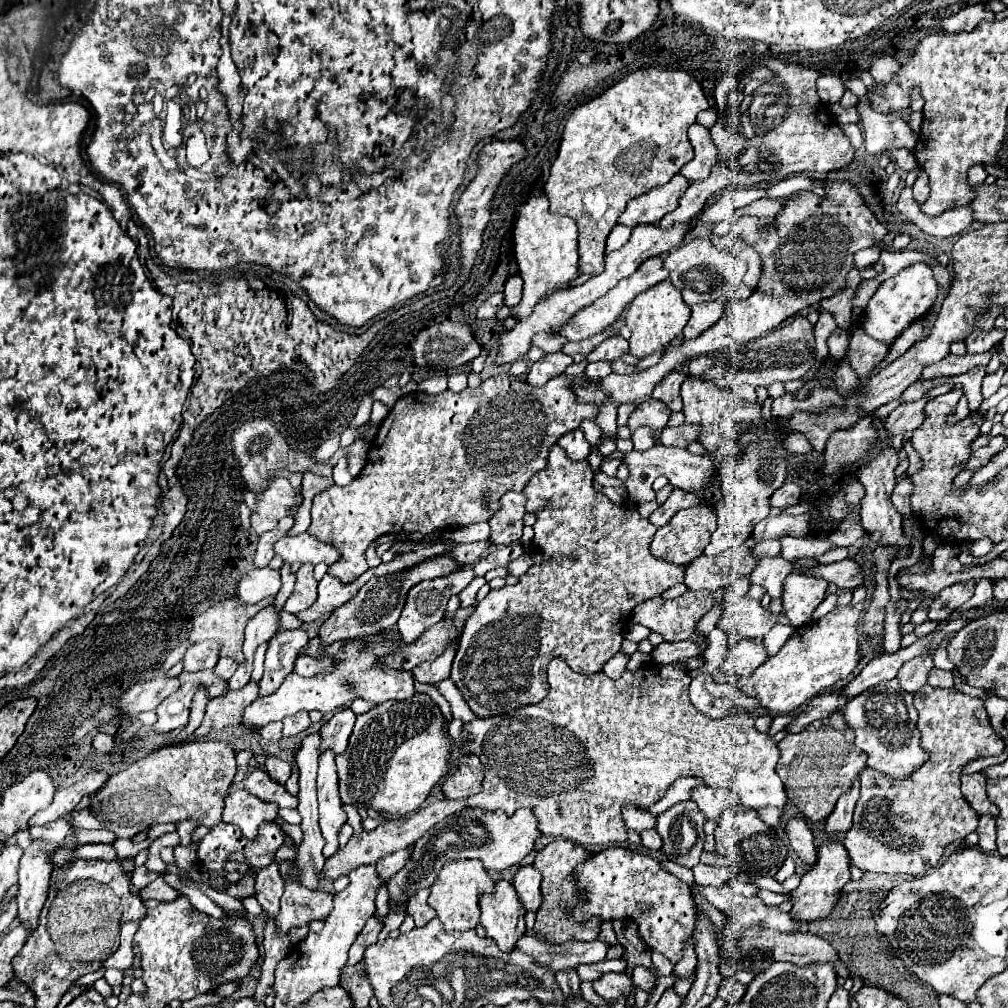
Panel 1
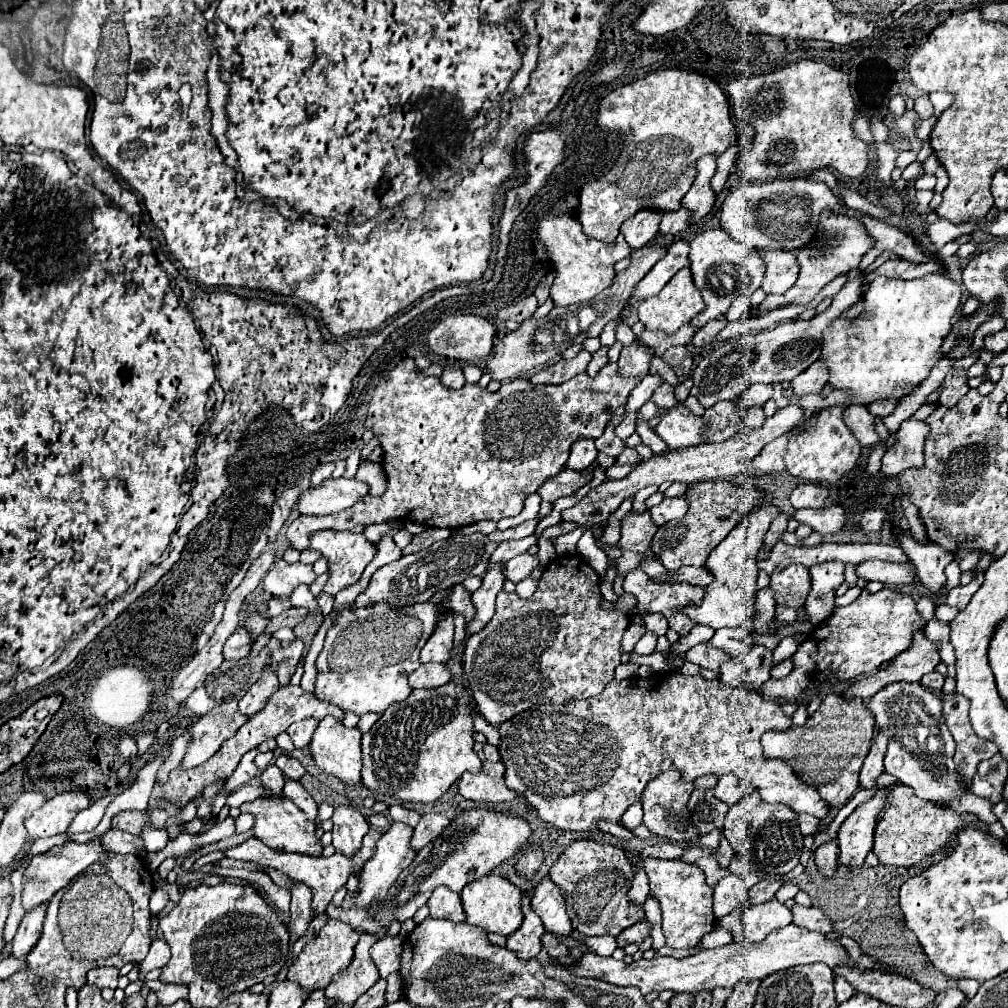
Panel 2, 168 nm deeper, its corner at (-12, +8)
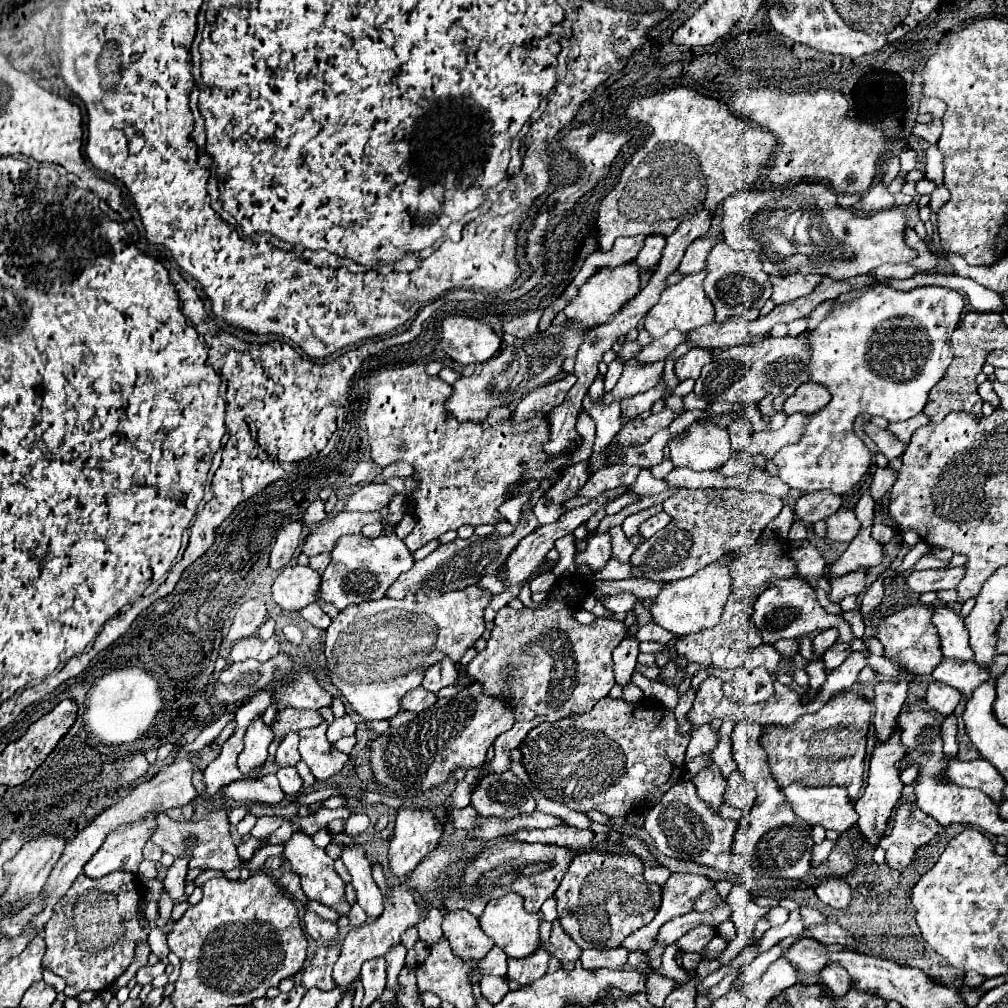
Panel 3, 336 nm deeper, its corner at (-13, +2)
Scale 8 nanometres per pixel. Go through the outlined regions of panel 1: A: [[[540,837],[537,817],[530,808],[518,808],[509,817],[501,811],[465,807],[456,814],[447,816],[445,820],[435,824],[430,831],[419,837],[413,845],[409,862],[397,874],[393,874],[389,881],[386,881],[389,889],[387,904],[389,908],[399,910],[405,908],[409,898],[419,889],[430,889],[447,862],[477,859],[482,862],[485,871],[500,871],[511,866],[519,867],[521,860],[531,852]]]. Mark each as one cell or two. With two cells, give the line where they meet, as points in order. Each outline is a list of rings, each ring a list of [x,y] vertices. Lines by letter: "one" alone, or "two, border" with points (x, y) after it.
A: one

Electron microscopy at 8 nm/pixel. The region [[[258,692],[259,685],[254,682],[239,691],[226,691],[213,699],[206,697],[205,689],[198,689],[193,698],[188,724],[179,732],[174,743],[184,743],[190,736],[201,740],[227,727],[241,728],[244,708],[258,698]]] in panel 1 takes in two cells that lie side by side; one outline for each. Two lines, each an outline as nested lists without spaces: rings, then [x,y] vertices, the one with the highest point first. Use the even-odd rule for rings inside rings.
[[[252,682],[239,691],[226,691],[220,697],[209,699],[203,722],[192,734],[194,739],[201,740],[227,727],[241,728],[244,708],[258,698],[258,692],[258,683]]]
[[[198,689],[195,697],[193,698],[188,724],[185,728],[182,728],[181,732],[179,732],[179,735],[175,739],[174,743],[184,743],[188,741],[188,737],[192,736],[195,730],[201,726],[207,702],[209,702],[209,699],[206,697],[205,689]]]

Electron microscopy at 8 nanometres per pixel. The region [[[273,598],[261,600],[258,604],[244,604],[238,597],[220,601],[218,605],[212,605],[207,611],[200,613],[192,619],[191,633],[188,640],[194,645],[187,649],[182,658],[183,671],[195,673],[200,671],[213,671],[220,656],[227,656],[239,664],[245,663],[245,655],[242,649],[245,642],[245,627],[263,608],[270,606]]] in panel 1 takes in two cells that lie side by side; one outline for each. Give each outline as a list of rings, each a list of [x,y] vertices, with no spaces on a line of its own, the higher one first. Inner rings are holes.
[[[238,597],[220,601],[218,605],[212,605],[207,611],[200,613],[192,619],[191,633],[188,633],[188,640],[192,643],[213,639],[220,641],[220,656],[227,656],[239,664],[245,663],[245,655],[242,649],[245,642],[245,627],[263,608],[270,606],[273,598],[261,600],[258,604],[244,604]]]
[[[213,639],[194,643],[182,658],[183,671],[187,673],[213,671],[220,659],[220,647],[220,641]]]

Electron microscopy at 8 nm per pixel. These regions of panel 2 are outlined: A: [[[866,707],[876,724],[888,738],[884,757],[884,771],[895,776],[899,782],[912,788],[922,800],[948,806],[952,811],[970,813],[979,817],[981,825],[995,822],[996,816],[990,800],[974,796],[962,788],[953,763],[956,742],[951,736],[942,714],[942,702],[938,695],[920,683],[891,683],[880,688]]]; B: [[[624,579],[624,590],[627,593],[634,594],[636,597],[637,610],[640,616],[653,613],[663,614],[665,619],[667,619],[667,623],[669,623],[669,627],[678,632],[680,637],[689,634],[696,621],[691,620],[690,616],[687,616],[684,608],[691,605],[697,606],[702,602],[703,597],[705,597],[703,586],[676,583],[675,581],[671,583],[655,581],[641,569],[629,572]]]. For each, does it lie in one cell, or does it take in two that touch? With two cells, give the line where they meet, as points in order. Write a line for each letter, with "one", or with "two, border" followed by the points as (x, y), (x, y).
A: one
B: one

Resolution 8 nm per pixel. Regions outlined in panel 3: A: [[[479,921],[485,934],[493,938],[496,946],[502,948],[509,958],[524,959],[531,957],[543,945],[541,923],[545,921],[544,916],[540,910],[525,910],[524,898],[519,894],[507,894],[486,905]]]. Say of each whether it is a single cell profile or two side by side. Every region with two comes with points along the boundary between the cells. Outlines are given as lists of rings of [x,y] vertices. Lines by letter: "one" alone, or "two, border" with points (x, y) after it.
A: one

